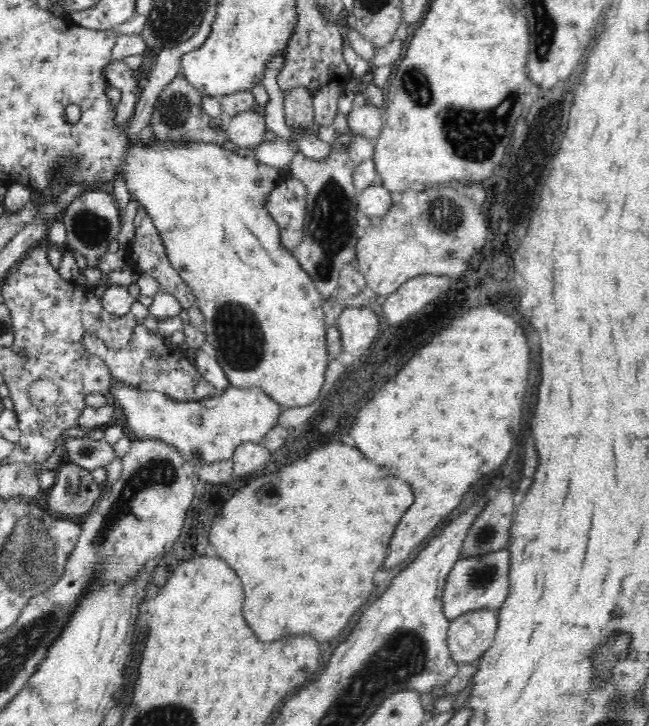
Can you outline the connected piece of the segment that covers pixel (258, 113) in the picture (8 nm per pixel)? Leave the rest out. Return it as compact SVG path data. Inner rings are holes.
M259 107L228 116L226 130L229 132L230 147L239 152L252 153L264 141L266 126L264 111Z

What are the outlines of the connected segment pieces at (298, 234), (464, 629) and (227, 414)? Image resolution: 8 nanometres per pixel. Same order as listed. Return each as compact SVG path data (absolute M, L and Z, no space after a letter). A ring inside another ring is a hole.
M291 175L281 177L266 206L281 228L284 247L294 251L303 239L303 224L307 210L306 184Z
M487 609L450 621L447 645L452 658L458 664L479 661L494 640L497 624L497 611Z
M112 376L112 382L109 382L108 394L112 396L114 404L118 406L116 410L120 411L120 414L126 418L124 424L132 430L133 437L162 439L178 448L178 451L182 452L186 458L194 453L202 455L204 463L230 459L234 448L242 444L242 442L260 443L264 435L274 425L278 424L278 416L282 408L260 387L228 386L215 397L204 398L200 402L180 402L178 404L161 392L132 387L132 385L124 381L116 382L116 377Z

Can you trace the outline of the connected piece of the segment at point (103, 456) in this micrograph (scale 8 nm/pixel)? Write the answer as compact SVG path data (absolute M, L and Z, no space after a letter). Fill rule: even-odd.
M60 436L58 443L64 448L66 462L77 464L90 472L104 468L114 458L118 458L112 445L104 439L94 440L88 436L64 439Z

